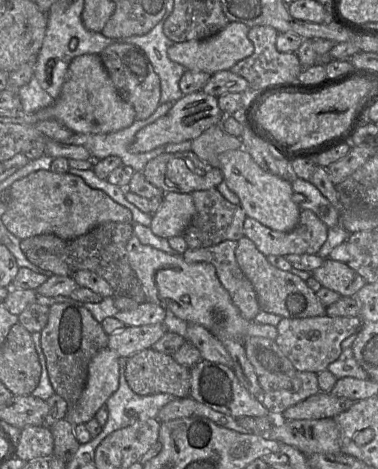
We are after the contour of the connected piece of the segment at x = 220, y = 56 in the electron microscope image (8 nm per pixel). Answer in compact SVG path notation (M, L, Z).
M229 22L225 28L209 38L173 43L167 50L168 57L186 70L206 72L210 75L230 70L237 62L253 54L254 46L248 38L249 28L241 22Z

